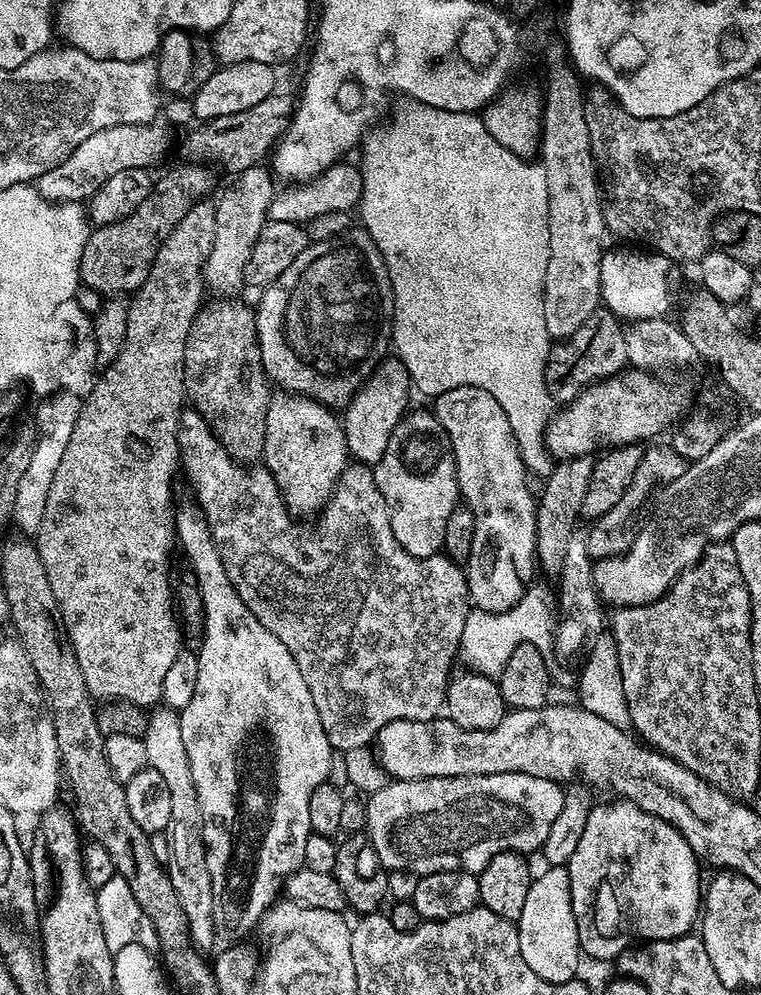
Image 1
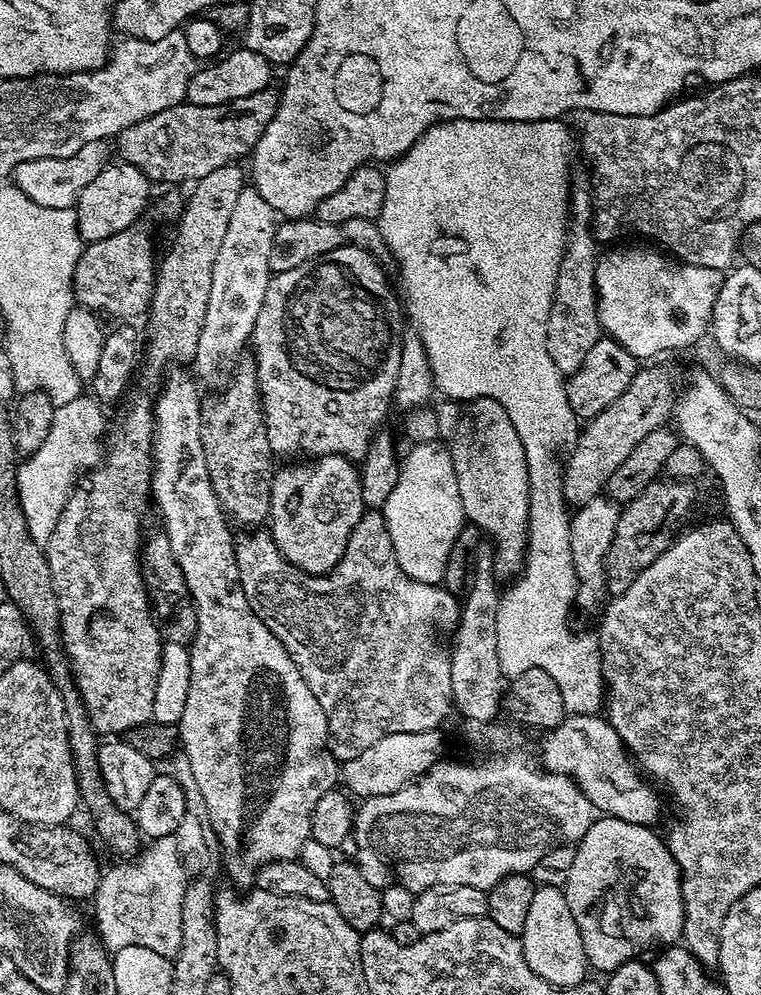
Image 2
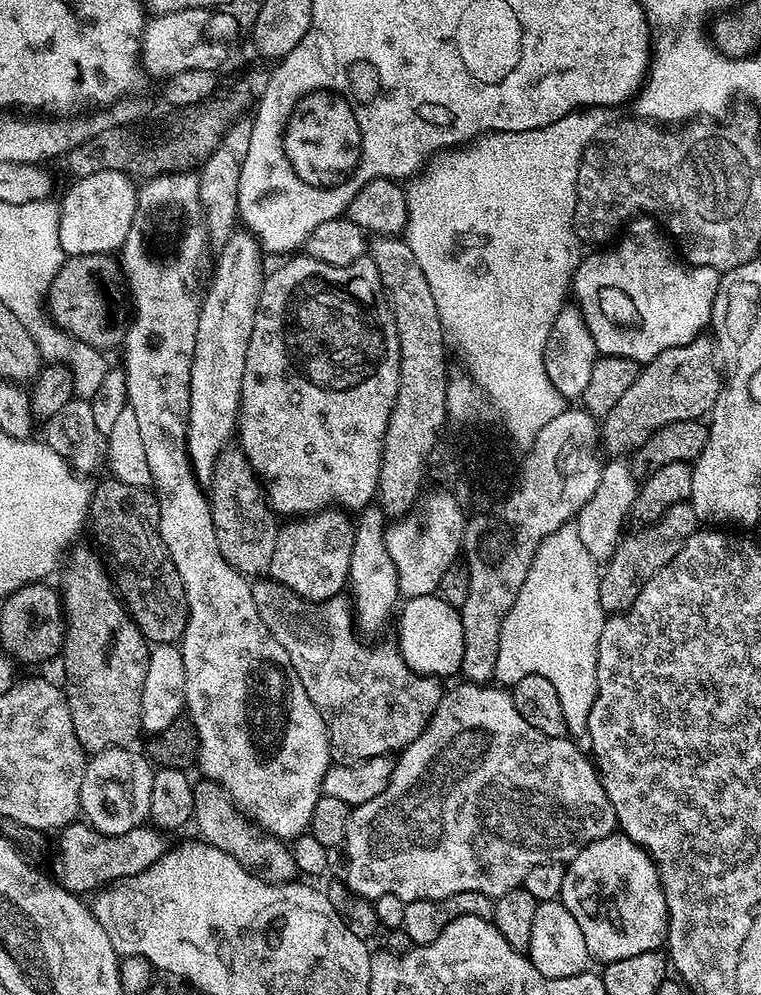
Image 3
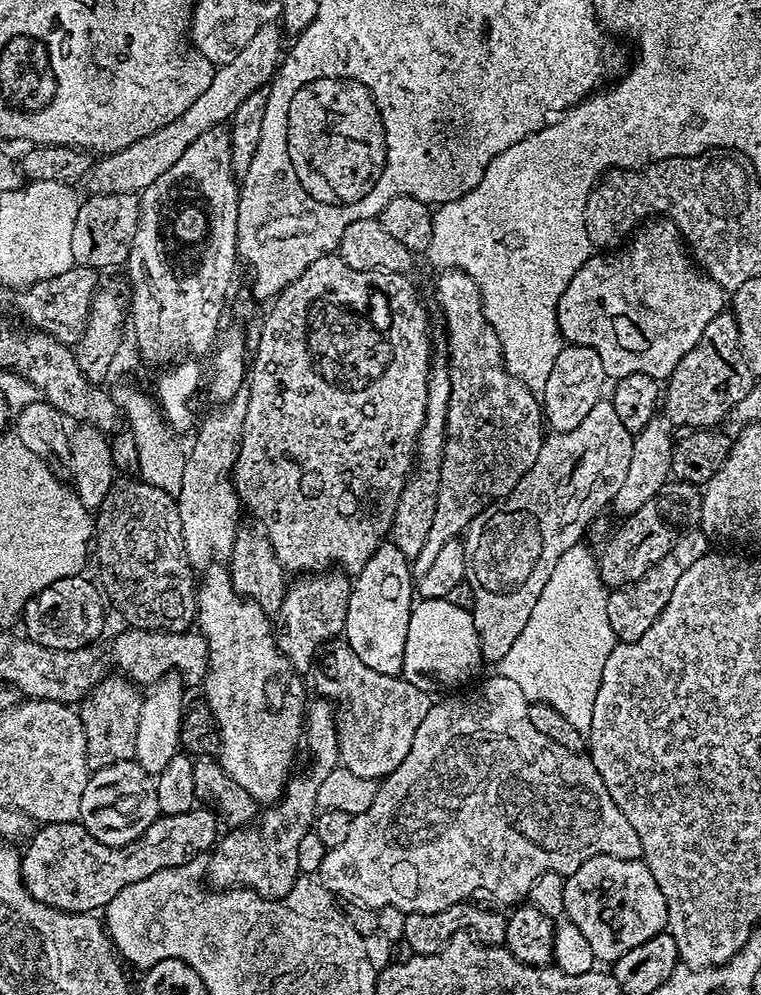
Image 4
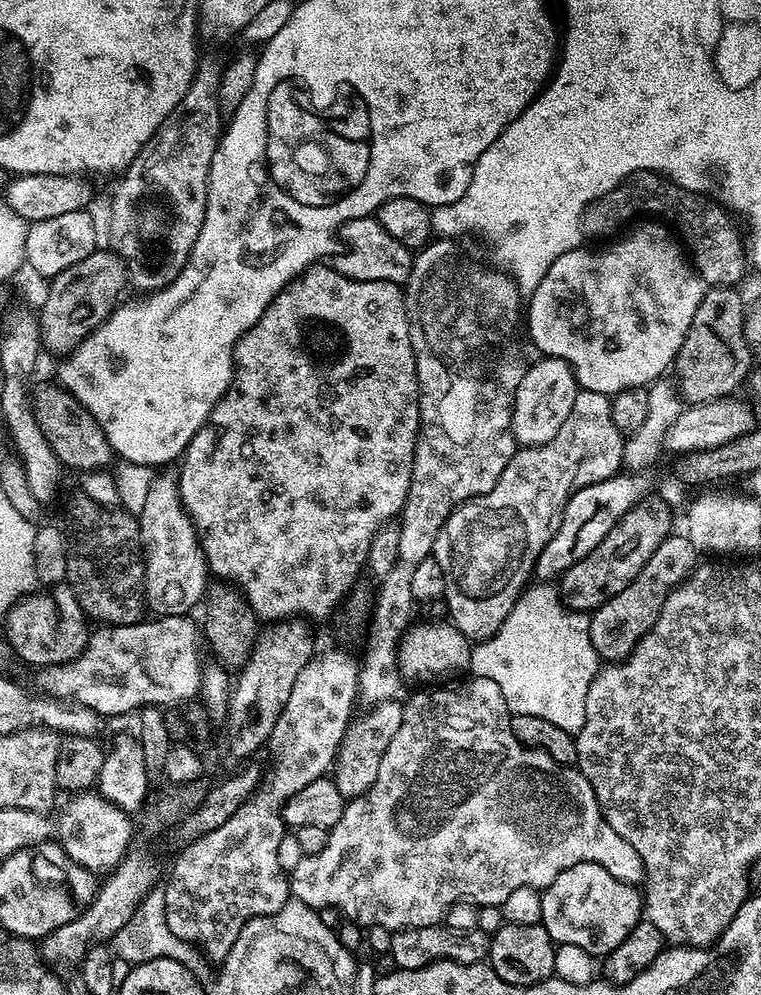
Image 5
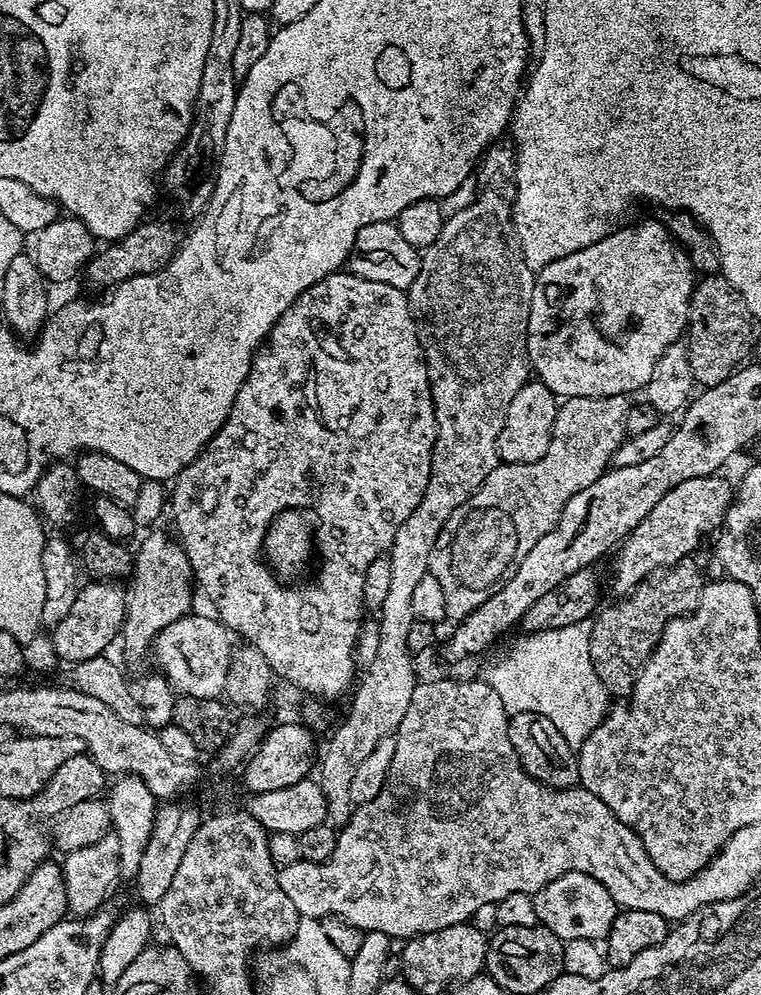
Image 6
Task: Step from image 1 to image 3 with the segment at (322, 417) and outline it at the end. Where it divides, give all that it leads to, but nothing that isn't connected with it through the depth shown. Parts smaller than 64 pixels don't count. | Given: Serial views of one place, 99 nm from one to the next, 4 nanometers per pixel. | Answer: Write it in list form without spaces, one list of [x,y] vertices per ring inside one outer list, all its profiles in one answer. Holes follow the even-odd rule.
[[[313,514],[293,519],[274,540],[267,575],[281,588],[304,600],[331,601],[340,591],[345,591],[351,564],[354,524],[344,516]]]

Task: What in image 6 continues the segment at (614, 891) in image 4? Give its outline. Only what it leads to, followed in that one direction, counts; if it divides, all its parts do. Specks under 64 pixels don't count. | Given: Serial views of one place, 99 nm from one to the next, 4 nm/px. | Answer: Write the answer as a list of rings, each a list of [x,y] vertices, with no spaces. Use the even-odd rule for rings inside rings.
[[[567,872],[535,893],[534,910],[540,925],[548,928],[560,940],[567,942],[586,939],[600,942],[611,930],[618,906],[610,890],[606,890],[606,886],[598,882],[598,878],[585,872]]]

